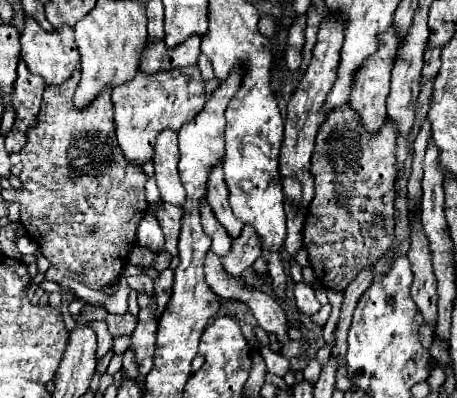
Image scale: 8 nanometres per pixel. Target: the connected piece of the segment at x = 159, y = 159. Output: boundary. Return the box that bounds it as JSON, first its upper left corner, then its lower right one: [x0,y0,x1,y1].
[154,129,186,206]

